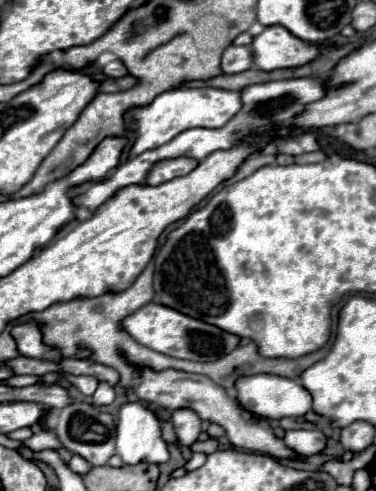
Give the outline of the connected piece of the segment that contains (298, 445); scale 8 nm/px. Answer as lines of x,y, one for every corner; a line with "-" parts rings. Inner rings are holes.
297,428
297,430
287,430
285,432
285,444
293,448
299,456
313,456
319,454
325,448
325,434
321,430
307,430
307,428

